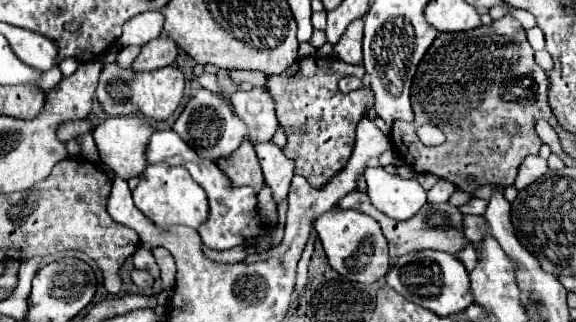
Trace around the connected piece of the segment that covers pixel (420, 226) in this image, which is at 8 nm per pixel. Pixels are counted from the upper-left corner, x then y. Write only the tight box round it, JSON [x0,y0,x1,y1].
[337,190,467,258]

